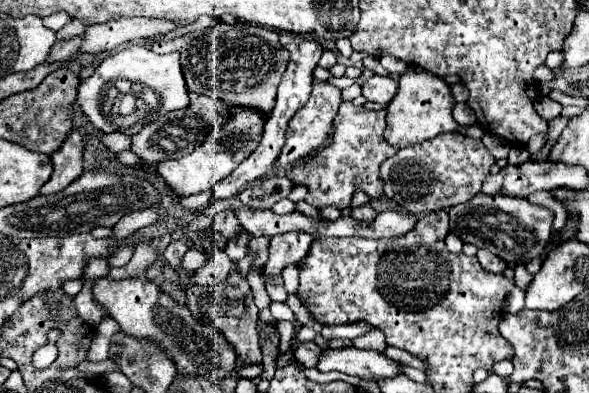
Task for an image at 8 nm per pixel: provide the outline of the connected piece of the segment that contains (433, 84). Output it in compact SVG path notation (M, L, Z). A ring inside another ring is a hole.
M410 67L406 73L402 73L398 93L392 99L392 103L388 105L388 117L386 117L388 127L384 131L384 139L398 147L422 143L422 141L432 139L446 131L460 131L472 139L482 139L482 135L484 135L482 125L462 127L454 121L454 117L452 117L454 105L456 105L456 99L450 91L450 85L442 77L436 77L436 75L432 75L424 69L418 69L418 67Z

